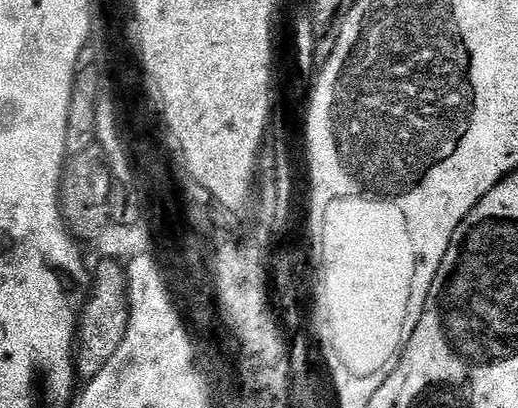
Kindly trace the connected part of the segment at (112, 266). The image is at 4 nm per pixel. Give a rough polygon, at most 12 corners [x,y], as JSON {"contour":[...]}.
{"contour":[[100,258],[76,326],[76,374],[100,373],[125,337],[120,260]]}

